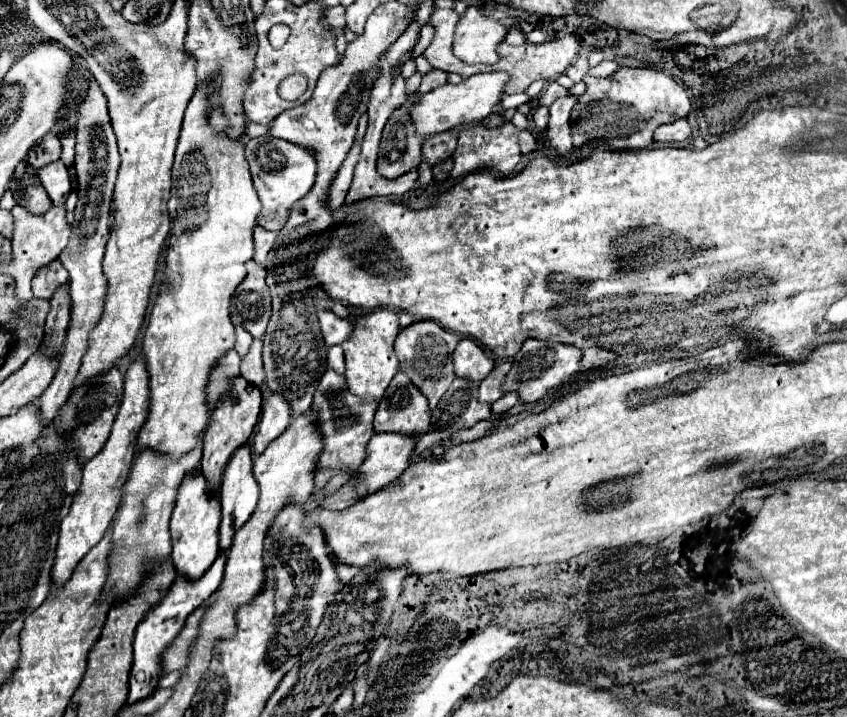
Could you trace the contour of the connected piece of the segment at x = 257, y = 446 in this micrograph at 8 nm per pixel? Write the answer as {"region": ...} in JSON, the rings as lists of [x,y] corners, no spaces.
{"region":[[[273,393],[265,403],[263,403],[263,413],[259,419],[257,433],[251,441],[253,453],[261,453],[265,445],[269,445],[275,437],[279,437],[291,421],[291,405],[281,397],[281,393]]]}

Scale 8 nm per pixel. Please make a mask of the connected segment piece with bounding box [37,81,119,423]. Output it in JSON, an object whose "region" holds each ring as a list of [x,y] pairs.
{"region":[[[91,81],[89,93],[79,107],[79,121],[77,121],[77,147],[75,147],[75,177],[77,177],[77,193],[79,201],[75,207],[75,223],[71,229],[69,245],[59,255],[59,261],[69,271],[69,293],[71,293],[71,325],[67,329],[65,339],[65,357],[61,357],[61,365],[47,387],[47,391],[37,399],[37,407],[41,409],[43,421],[53,421],[57,409],[69,397],[73,389],[73,381],[79,373],[81,359],[89,347],[89,333],[99,323],[103,311],[103,299],[107,293],[107,279],[101,269],[101,259],[105,253],[105,243],[109,239],[109,205],[113,195],[113,185],[119,169],[119,151],[115,133],[111,129],[111,121],[107,115],[107,101],[101,93],[99,85]]]}

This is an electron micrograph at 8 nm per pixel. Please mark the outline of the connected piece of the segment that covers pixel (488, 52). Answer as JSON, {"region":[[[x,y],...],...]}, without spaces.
{"region":[[[467,7],[455,29],[453,51],[469,65],[493,65],[499,61],[497,47],[505,35],[505,27],[499,21],[483,15],[479,7]]]}

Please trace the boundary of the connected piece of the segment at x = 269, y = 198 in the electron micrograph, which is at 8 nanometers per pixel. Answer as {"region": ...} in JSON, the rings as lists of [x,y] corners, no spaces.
{"region":[[[269,135],[255,137],[245,147],[247,161],[251,167],[253,183],[257,189],[257,195],[261,199],[261,215],[257,217],[257,223],[269,231],[277,231],[285,225],[289,219],[291,207],[309,193],[309,189],[315,183],[317,175],[317,157],[313,151],[309,151],[303,145],[293,145],[283,139],[273,139]]]}

